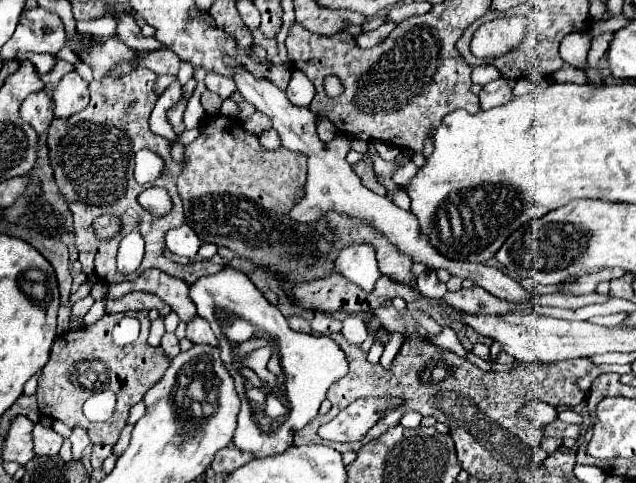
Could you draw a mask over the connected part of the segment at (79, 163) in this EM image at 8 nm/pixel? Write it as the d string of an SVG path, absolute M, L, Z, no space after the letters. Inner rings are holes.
M135 67L125 79L109 79L105 83L91 81L89 91L91 91L91 103L87 109L81 113L75 113L69 119L53 119L47 131L47 147L49 147L49 163L55 173L55 183L69 203L71 215L73 215L73 225L75 225L75 247L77 251L91 251L95 255L95 275L103 281L131 281L143 273L149 267L157 267L169 275L177 275L177 279L185 281L191 285L203 275L211 275L221 271L221 265L209 263L209 261L199 261L199 265L179 265L173 263L163 255L165 249L165 231L183 225L183 207L181 207L181 197L177 193L175 181L181 173L181 163L177 163L171 157L171 143L165 137L159 137L151 133L149 129L149 115L157 103L157 95L153 91L157 75L149 69ZM137 149L153 149L165 159L167 171L161 179L157 179L153 185L167 189L167 193L173 199L173 207L167 215L155 217L147 209L143 209L137 203L137 197L141 191L145 191L149 185L139 185L133 179L133 165L135 165L135 151ZM111 213L121 217L123 221L123 231L121 235L113 237L111 241L99 241L93 235L93 219L97 215ZM129 231L139 231L145 235L145 267L139 267L135 273L123 275L117 271L115 265L115 255L119 241L129 233Z

